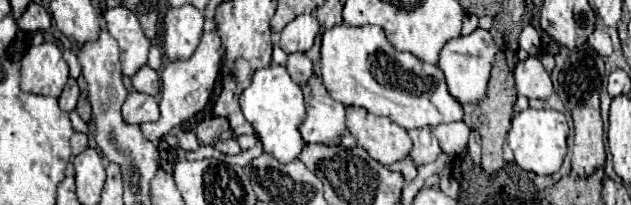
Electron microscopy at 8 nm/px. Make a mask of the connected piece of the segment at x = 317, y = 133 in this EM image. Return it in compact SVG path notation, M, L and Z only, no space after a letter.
M319 74L311 76L311 80L303 86L303 94L307 106L307 118L299 128L303 140L337 146L339 138L347 134L345 106L337 100L331 100Z

